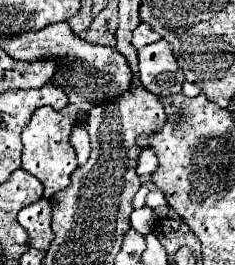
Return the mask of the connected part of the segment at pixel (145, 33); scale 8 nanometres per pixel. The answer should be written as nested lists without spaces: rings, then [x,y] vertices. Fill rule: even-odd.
[[[142,22],[136,30],[134,30],[134,36],[132,36],[132,44],[134,48],[142,48],[146,44],[152,44],[152,42],[158,42],[162,36],[158,32],[154,32],[150,26],[146,26],[146,22]]]

